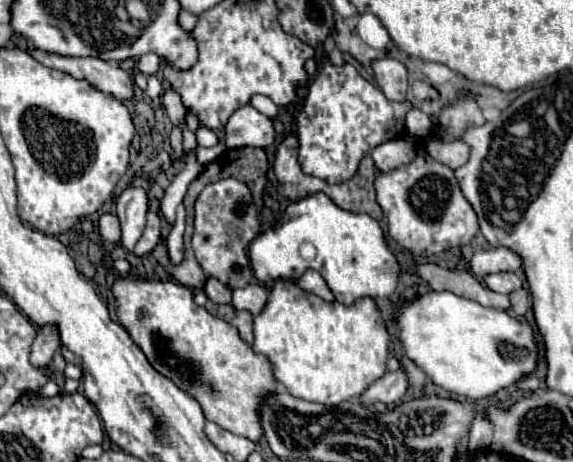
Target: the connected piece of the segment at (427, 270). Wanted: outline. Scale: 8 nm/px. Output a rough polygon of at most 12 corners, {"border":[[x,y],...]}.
{"border":[[418,263],[434,291],[452,291],[484,307],[508,309],[504,295],[484,289],[468,271]]}

